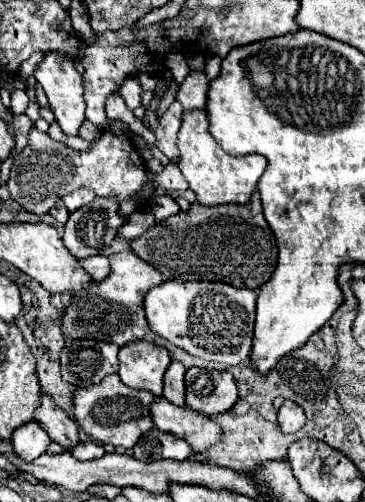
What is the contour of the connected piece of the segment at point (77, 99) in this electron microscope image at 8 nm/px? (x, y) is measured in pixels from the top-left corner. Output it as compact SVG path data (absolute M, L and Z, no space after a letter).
M50 51L50 53L46 53L44 61L38 65L34 77L42 85L42 89L46 91L50 109L52 109L60 129L66 135L78 135L78 129L86 121L86 115L84 115L86 103L84 103L84 83L82 83L82 77L78 75L78 71L74 67L74 59L68 59L68 55L64 55L64 53Z

